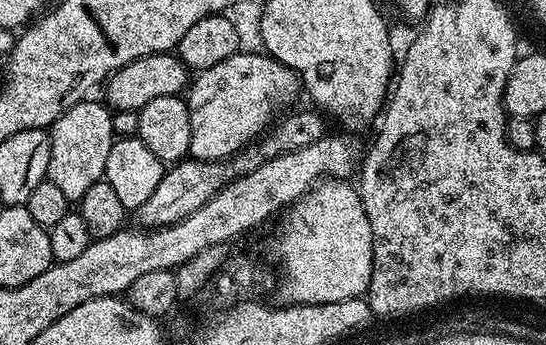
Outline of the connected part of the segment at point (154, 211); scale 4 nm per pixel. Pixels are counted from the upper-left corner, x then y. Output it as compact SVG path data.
M316 109L308 110L294 110L289 113L294 113L294 115L289 115L286 119L278 118L268 133L254 139L252 143L247 144L242 151L232 155L229 159L207 161L206 159L186 157L179 163L166 166L159 186L151 193L151 197L147 197L147 201L143 201L143 205L139 205L136 211L132 212L132 222L134 219L137 222L134 224L141 229L175 225L179 221L191 217L191 213L195 213L195 209L203 209L203 205L207 205L207 201L211 201L211 197L215 197L215 193L219 193L227 185L231 185L231 181L235 181L247 173L252 173L255 169L259 169L259 165L263 165L283 153L303 149L303 145L315 145L315 141L319 141L327 133L327 127L325 127L327 119L322 112Z

